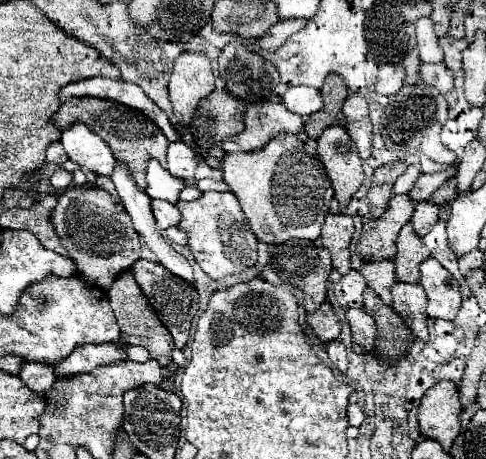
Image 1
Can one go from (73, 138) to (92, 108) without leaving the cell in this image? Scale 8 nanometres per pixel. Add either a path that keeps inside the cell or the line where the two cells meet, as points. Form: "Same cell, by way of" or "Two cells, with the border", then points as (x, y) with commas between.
Two cells, with the border (61, 132), (67, 131), (75, 124), (86, 125), (90, 131), (93, 131), (108, 144), (117, 161)

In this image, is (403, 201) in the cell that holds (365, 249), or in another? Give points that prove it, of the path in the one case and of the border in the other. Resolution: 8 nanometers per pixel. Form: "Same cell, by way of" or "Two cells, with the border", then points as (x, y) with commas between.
Same cell, by way of (384, 225)

